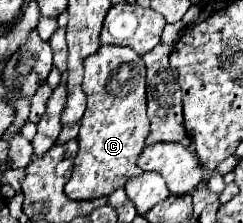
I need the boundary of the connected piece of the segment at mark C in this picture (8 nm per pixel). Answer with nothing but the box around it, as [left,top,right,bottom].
[64,46,150,200]

